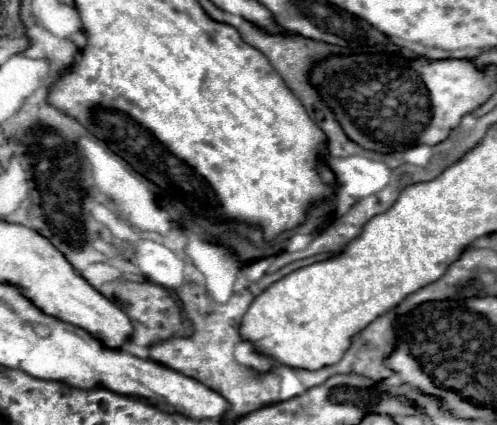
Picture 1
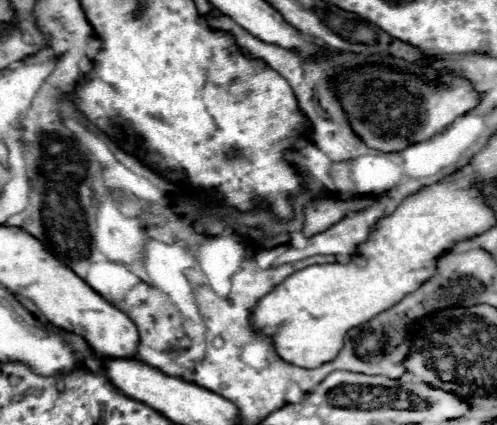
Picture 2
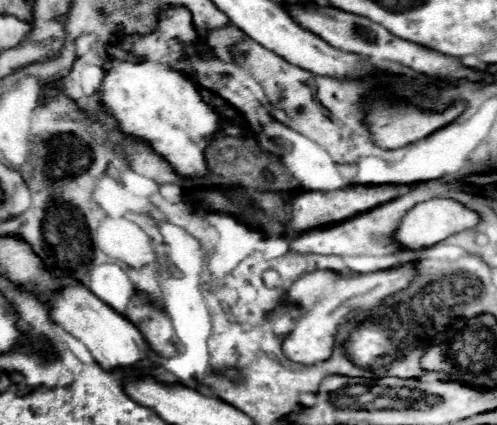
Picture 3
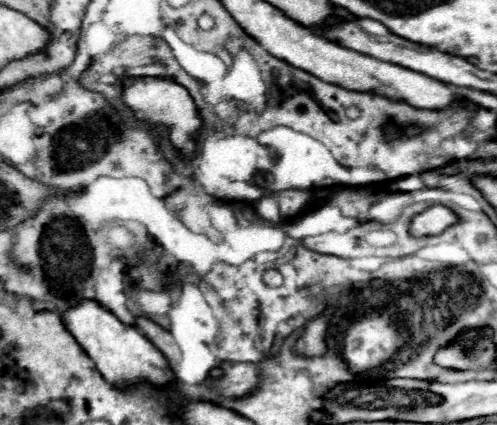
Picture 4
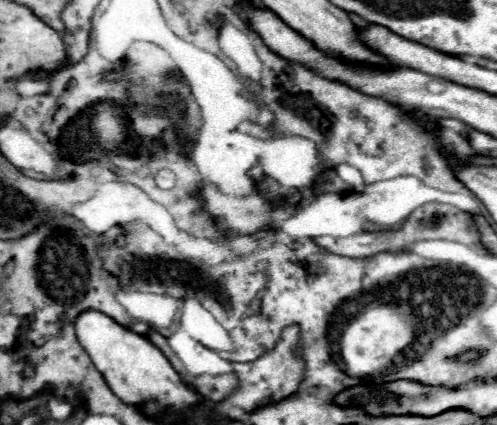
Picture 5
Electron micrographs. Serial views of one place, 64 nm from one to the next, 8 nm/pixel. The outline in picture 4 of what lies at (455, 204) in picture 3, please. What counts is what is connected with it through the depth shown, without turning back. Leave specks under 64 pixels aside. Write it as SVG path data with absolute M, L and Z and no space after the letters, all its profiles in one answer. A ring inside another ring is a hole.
M432 204L432 206L424 208L422 212L418 212L410 220L408 234L414 236L414 238L420 238L420 236L438 236L446 228L454 226L456 222L458 222L458 214L452 208L448 208L444 204Z

